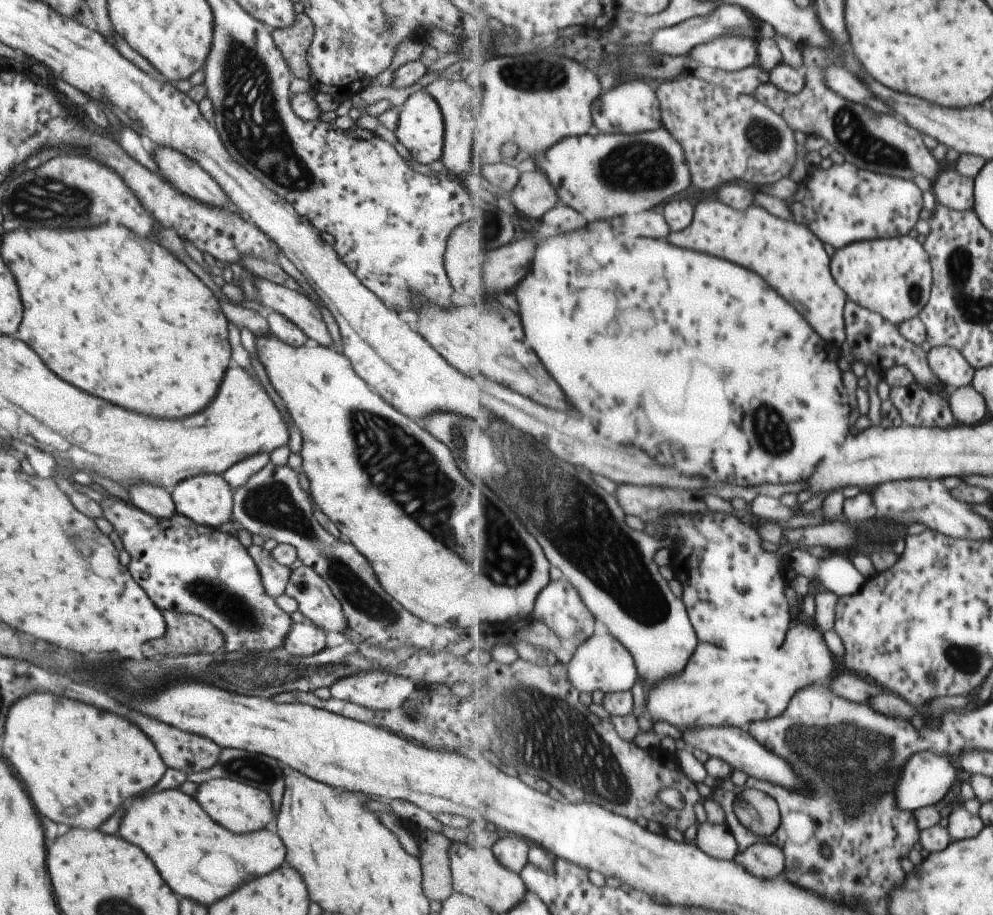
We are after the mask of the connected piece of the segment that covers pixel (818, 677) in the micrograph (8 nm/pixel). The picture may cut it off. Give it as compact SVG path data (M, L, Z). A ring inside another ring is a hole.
M811 624L793 626L781 648L755 660L735 656L729 648L699 640L689 668L679 678L669 680L669 684L657 684L651 690L649 712L653 720L666 721L679 730L697 724L747 728L751 722L785 714L789 702L802 688L831 680L833 670L835 656L823 632Z

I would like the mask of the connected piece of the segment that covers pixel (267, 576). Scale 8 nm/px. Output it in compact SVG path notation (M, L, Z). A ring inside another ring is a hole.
M251 543L246 549L259 571L265 592L273 598L284 594L292 568L281 566L281 564L271 556L271 553L265 551L261 546Z

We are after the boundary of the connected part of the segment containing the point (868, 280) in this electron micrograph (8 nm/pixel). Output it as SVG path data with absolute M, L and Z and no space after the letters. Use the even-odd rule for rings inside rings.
M908 235L848 244L835 250L831 269L849 299L898 326L923 312L934 281L931 257L924 244Z

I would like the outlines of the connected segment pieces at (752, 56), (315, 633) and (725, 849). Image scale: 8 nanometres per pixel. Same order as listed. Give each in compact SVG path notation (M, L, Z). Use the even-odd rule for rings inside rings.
M749 37L719 38L698 44L687 55L700 65L707 65L724 71L743 71L757 64L757 40Z
M307 621L293 623L282 648L294 657L306 657L326 647L325 635L323 630Z
M704 822L698 827L697 846L703 852L709 852L711 856L731 860L735 858L737 852L737 841L728 825L716 825L710 822Z

